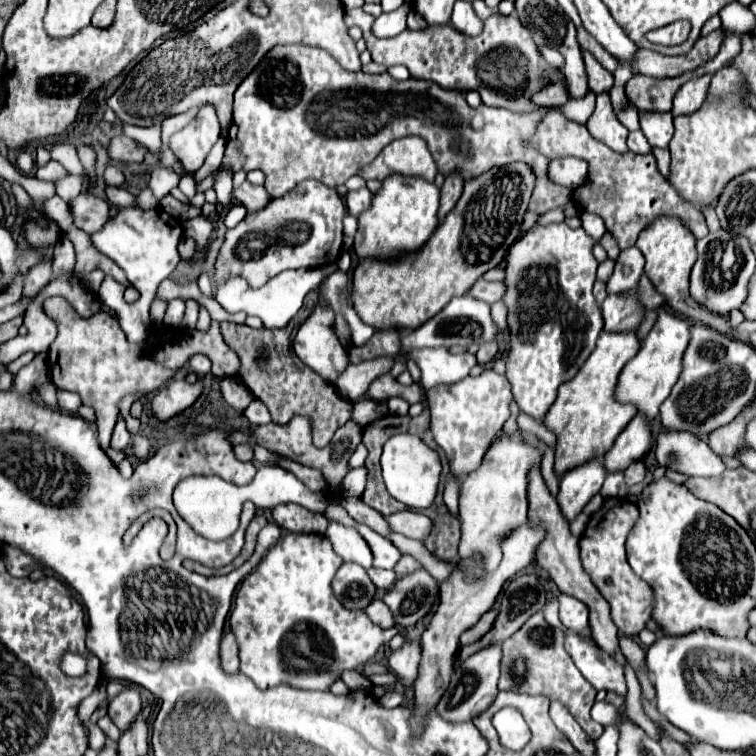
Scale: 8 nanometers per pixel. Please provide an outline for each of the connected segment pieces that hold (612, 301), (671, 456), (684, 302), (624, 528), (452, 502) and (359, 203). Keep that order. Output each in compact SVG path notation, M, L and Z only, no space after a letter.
M636 288L626 290L622 294L610 294L602 302L602 316L604 316L604 330L634 330L642 324L646 316L646 306L640 304Z
M662 432L656 440L658 464L690 478L720 478L726 470L722 456L714 454L706 440L690 432Z
M658 216L648 228L642 230L642 234L638 236L636 246L642 250L642 254L646 258L644 272L648 274L648 278L652 280L656 290L666 294L666 304L668 306L672 306L674 310L678 310L680 314L684 314L692 320L698 320L698 322L714 328L716 332L732 334L732 326L724 316L708 312L704 306L694 302L694 298L690 296L688 276L690 276L690 268L696 262L696 238L694 238L694 234L690 234L690 228L686 228L686 224L680 218Z
M608 498L602 508L590 516L590 522L580 538L580 560L584 570L590 574L594 586L608 600L614 616L614 624L618 626L620 636L636 636L644 624L650 620L654 594L650 586L640 580L630 564L626 562L624 542L638 520L638 506L624 498Z
M448 480L444 488L444 504L454 518L458 518L458 480Z
M360 188L356 192L346 194L346 208L350 214L358 216L360 212L366 210L366 206L370 206L370 200L372 200L372 192L368 188Z

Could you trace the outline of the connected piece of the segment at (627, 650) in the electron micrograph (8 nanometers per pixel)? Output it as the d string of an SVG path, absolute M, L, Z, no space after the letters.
M620 638L620 648L622 648L622 654L626 656L626 660L630 662L630 666L634 668L644 696L648 696L650 702L654 702L654 688L652 688L652 682L650 682L648 672L646 672L646 662L644 662L646 652L644 652L644 648L640 648L632 638Z

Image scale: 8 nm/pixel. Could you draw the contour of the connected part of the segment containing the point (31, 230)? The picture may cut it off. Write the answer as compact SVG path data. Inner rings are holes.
M38 222L26 224L26 240L30 242L30 246L48 246L54 244L58 238L60 238L60 230L54 222L48 228L42 228Z

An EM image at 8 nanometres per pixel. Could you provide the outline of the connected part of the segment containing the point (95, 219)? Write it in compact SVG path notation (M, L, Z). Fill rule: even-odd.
M90 190L88 192L80 192L72 202L70 202L70 214L74 218L74 226L94 234L98 232L106 220L108 220L108 212L110 206L106 200L94 196Z

